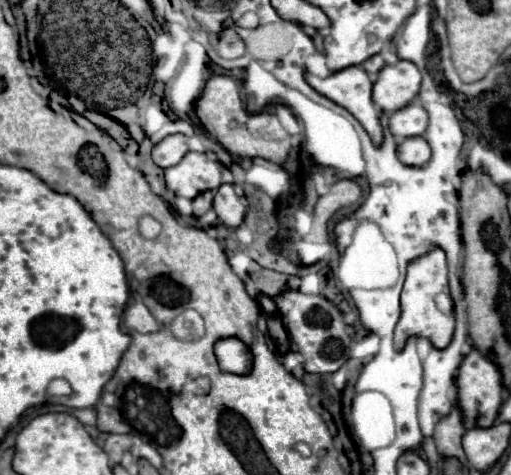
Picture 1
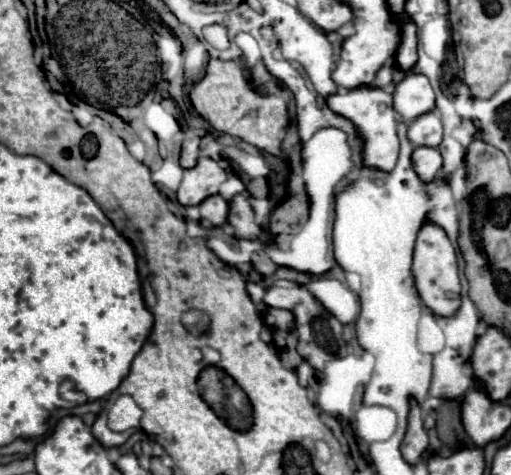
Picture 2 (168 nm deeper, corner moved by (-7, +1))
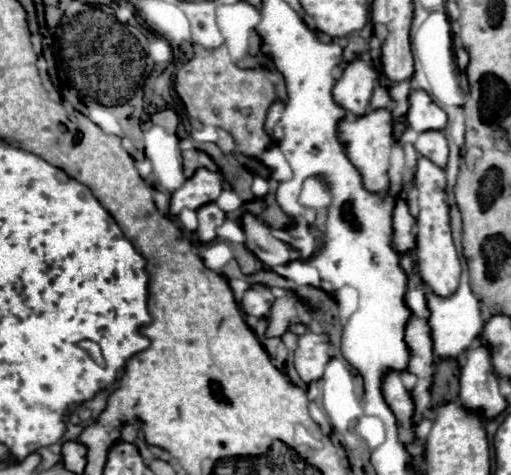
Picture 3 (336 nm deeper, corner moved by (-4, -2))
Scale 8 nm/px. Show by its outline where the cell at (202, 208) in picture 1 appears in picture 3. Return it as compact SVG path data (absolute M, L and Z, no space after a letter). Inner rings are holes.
M205 204L205 208L197 210L199 216L199 228L197 238L199 242L211 242L217 238L217 228L225 222L225 212L217 204Z

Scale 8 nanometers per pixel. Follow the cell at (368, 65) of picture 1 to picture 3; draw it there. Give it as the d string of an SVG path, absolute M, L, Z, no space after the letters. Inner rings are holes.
M377 84L377 88L373 90L373 96L371 96L371 108L373 110L379 110L379 108L391 110L393 108L393 102L389 100L389 92L385 92L385 88L381 88L379 84Z

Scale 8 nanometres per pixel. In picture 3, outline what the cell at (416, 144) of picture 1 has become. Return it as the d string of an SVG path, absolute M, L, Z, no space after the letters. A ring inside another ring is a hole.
M419 158L413 180L417 184L417 268L433 292L439 296L451 296L459 284L461 264L451 238L445 172L437 168L437 164L433 164L429 158Z

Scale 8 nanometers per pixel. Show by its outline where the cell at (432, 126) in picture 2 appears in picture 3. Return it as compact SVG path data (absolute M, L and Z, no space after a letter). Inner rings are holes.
M423 132L419 134L419 140L415 142L415 150L435 162L437 166L445 168L447 158L449 158L449 146L447 140L443 138L443 132Z

